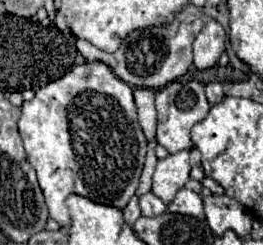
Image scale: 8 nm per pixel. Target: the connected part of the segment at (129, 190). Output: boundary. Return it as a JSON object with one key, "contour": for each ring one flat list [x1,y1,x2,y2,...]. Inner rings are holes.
{"contour":[[84,63,76,65,64,77,38,89,32,101,24,101,22,117,18,129,24,141,24,149,30,165,38,175,40,189,44,193,50,217,62,227,70,225,70,215,66,211,64,199,70,193,90,197,98,203,108,203,124,209,128,199,138,187,142,165,146,159,146,137,136,121,136,105,132,99,132,89,112,73,104,63]]}

